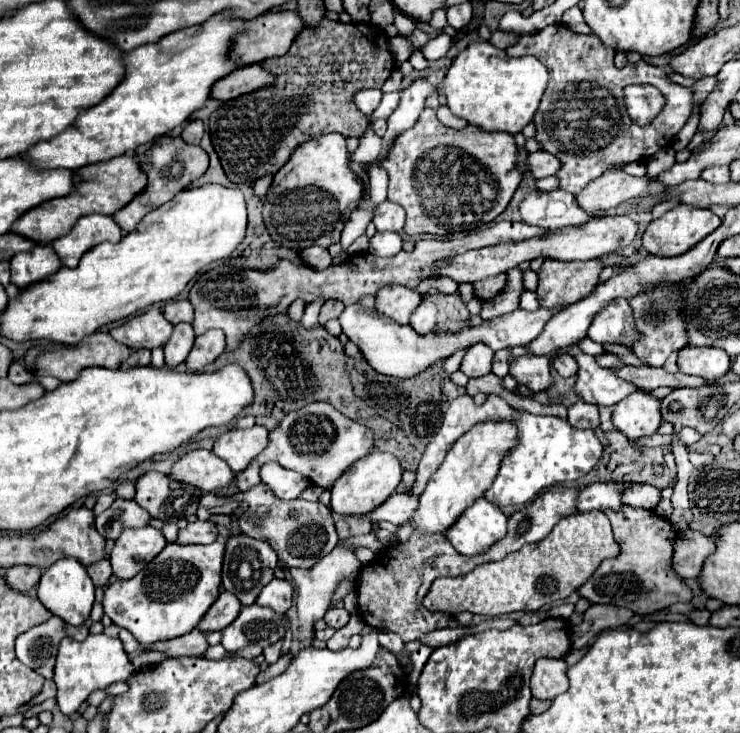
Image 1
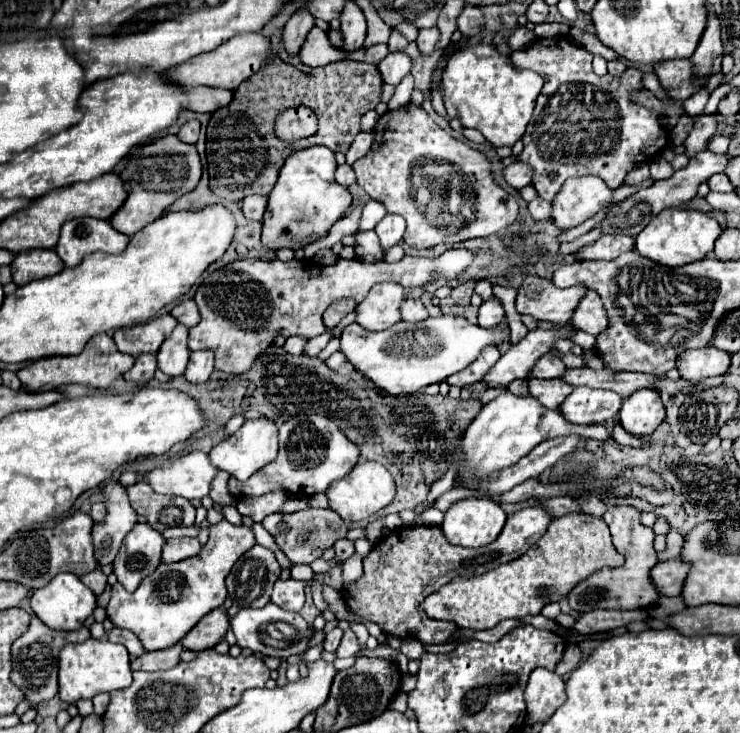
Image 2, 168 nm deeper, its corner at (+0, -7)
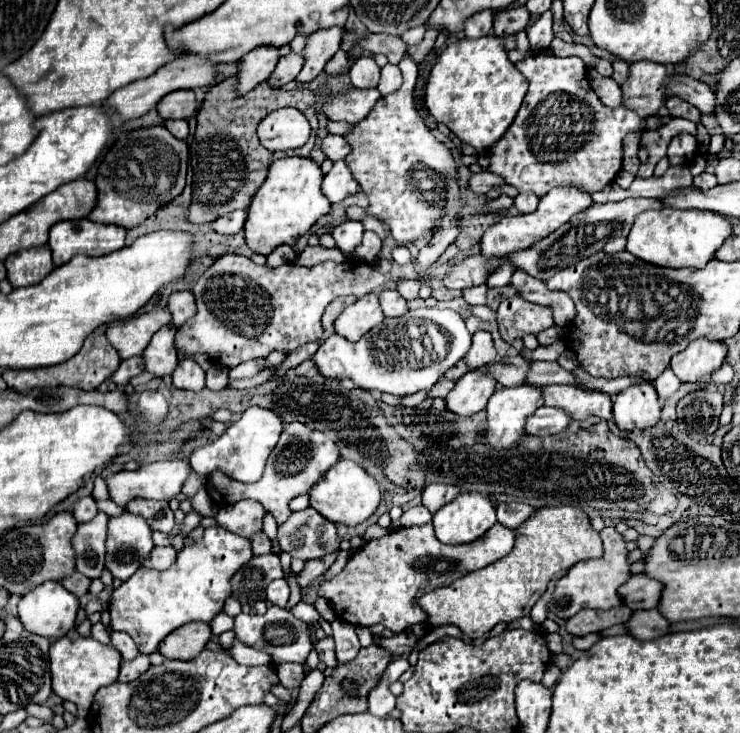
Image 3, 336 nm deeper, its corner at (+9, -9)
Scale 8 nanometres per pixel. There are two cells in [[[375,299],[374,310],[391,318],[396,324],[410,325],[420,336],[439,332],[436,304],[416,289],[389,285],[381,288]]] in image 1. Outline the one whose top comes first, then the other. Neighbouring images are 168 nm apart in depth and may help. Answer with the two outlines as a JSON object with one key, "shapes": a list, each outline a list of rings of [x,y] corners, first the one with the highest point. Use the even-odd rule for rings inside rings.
{"shapes":[[[[389,285],[375,295],[374,310],[391,318],[396,324],[406,326],[410,325],[411,315],[424,298],[416,289]]],[[[425,297],[419,307],[411,315],[410,326],[420,336],[439,332],[439,320],[437,318],[437,306],[428,297]]]]}

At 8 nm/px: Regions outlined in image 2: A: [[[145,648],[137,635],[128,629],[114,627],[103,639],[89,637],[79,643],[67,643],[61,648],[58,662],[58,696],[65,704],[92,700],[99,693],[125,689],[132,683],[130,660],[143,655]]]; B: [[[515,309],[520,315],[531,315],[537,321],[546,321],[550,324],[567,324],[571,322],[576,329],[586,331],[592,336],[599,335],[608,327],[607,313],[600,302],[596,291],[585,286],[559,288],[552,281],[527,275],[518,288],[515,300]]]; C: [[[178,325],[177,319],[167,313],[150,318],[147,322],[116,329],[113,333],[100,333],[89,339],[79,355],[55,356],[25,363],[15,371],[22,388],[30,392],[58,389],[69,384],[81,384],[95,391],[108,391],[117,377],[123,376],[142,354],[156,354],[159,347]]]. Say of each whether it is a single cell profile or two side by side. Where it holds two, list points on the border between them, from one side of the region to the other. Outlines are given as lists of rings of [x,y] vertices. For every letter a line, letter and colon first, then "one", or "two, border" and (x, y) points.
A: two, border (107, 637), (112, 642), (122, 644), (130, 659)
B: two, border (587, 289), (572, 312), (570, 321)
C: two, border (111, 333), (110, 335), (115, 345), (122, 352), (130, 354), (134, 358)

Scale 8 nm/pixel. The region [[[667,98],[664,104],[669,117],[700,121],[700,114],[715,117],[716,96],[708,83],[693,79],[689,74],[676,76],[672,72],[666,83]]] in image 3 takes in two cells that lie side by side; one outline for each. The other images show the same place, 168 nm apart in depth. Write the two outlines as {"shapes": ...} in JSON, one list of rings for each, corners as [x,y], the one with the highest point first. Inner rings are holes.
{"shapes":[[[[672,72],[666,83],[667,96],[680,96],[688,101],[699,113],[715,117],[716,96],[713,87],[708,83],[693,79],[689,74],[676,76]]],[[[667,96],[664,106],[671,118],[683,118],[695,123],[700,121],[699,109],[682,100],[680,96]]]]}

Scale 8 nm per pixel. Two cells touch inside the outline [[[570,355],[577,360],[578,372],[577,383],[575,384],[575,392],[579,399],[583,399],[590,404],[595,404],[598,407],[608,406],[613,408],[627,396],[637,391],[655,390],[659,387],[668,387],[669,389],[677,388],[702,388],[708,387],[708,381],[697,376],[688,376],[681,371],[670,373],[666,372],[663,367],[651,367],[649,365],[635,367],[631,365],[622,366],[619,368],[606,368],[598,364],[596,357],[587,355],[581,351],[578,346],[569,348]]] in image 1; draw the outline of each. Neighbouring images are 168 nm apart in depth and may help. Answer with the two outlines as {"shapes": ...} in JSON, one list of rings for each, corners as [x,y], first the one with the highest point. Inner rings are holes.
{"shapes":[[[[578,346],[569,349],[570,355],[574,356],[578,363],[575,392],[579,399],[598,407],[613,408],[631,393],[640,391],[635,384],[619,377],[613,368],[598,364],[596,357],[583,353]]],[[[631,365],[613,368],[614,372],[635,384],[642,391],[655,390],[659,387],[677,388],[702,388],[708,387],[708,381],[697,376],[688,376],[681,371],[670,373],[663,367],[651,367],[649,365],[635,367]]]]}

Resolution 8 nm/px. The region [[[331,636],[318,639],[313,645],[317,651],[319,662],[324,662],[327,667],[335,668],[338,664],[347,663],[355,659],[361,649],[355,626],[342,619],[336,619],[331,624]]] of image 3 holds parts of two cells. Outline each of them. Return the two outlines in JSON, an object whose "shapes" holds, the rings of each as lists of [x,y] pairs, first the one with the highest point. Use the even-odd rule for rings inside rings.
{"shapes":[[[[336,619],[331,624],[331,636],[335,641],[335,654],[338,664],[347,663],[355,659],[361,649],[361,643],[357,637],[355,626],[346,623],[342,619]]],[[[332,636],[318,639],[313,645],[313,650],[317,651],[319,662],[323,661],[327,667],[337,667],[338,661],[335,654],[335,641]]]]}

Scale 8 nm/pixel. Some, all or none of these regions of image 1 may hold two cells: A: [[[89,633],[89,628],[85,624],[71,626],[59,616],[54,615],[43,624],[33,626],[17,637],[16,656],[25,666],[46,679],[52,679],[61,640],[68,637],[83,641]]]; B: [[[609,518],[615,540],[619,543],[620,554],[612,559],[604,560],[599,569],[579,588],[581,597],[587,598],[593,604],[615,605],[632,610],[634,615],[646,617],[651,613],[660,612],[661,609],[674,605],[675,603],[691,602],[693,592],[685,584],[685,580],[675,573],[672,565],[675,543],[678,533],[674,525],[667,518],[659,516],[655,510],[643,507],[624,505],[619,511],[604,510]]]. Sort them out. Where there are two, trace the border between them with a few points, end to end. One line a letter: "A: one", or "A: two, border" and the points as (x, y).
A: one
B: one

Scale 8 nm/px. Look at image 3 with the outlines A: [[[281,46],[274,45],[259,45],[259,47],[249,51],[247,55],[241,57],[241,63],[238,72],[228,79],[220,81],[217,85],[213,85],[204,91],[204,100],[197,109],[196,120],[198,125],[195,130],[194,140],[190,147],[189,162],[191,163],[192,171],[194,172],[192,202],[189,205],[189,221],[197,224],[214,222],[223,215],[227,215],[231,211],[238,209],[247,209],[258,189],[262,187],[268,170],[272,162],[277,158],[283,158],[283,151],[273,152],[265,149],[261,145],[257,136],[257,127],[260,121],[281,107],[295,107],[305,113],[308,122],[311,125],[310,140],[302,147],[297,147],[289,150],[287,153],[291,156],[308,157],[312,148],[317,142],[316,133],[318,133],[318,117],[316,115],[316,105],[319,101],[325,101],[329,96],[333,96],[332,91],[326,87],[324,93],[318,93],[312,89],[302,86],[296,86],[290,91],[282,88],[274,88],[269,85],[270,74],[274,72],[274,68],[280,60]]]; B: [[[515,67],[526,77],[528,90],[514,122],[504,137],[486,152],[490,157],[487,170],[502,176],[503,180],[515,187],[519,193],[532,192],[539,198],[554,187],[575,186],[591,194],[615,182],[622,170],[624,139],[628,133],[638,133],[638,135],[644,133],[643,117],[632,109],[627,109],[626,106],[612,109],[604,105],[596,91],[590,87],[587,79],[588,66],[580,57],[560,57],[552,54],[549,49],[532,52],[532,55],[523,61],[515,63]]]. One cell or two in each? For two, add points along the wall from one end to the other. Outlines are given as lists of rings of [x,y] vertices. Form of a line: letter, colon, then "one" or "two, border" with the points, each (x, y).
A: two, border (236, 74), (236, 89), (239, 93), (249, 91), (264, 79), (268, 80)
B: one

